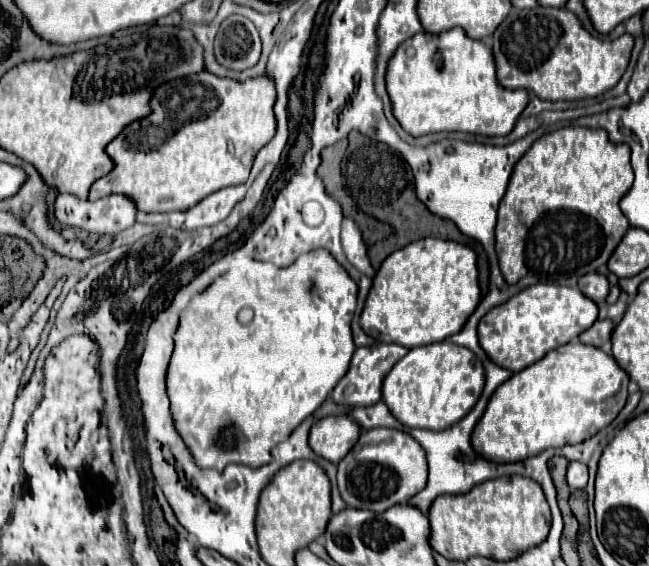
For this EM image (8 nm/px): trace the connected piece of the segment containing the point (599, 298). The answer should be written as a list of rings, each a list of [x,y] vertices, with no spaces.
[[[589,273],[589,275],[583,275],[579,279],[579,291],[599,305],[605,301],[605,297],[609,293],[609,281],[605,275]]]

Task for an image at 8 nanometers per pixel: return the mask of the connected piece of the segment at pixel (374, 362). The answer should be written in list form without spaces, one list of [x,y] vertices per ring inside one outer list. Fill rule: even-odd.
[[[373,343],[369,347],[357,347],[357,351],[351,357],[351,365],[337,383],[337,387],[331,391],[331,401],[349,405],[349,407],[369,407],[381,399],[381,383],[385,375],[391,371],[391,367],[407,355],[407,349],[401,345],[389,345],[389,343]]]

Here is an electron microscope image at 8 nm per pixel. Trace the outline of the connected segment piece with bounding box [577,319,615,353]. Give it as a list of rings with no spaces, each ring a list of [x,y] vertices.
[[[609,319],[603,321],[595,321],[587,331],[583,331],[577,339],[585,345],[593,345],[605,353],[611,353],[611,331],[613,331],[615,323],[611,323]]]

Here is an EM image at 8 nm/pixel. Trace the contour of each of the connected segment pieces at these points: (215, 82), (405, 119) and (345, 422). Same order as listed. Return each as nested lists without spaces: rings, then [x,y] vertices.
[[[201,71],[197,75],[193,73],[183,79],[173,79],[169,83],[159,85],[155,89],[155,97],[151,99],[151,113],[145,119],[129,123],[105,147],[105,153],[113,161],[113,169],[109,175],[91,185],[89,199],[95,201],[109,193],[119,193],[129,197],[135,203],[137,211],[165,213],[189,209],[213,191],[245,183],[255,153],[271,139],[271,135],[275,135],[275,117],[271,109],[273,103],[273,83],[269,83],[269,79],[265,77],[237,83],[233,79]]]
[[[461,27],[443,31],[439,37],[417,33],[405,39],[387,63],[385,85],[395,119],[413,137],[439,131],[507,135],[529,101],[525,91],[497,87],[489,47],[469,39]]]
[[[347,415],[323,417],[309,429],[309,447],[315,455],[325,457],[331,463],[339,463],[353,443],[359,439],[361,429]]]

